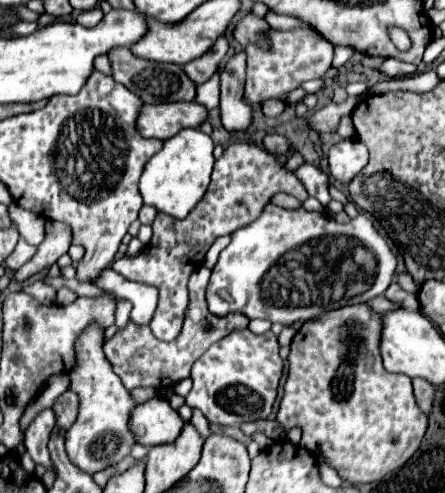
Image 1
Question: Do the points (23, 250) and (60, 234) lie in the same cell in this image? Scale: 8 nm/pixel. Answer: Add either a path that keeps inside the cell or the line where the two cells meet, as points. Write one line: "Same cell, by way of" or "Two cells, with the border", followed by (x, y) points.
Two cells, with the border (15, 272), (19, 271), (28, 261), (30, 261), (30, 259), (32, 259), (32, 257), (36, 254), (37, 246)

